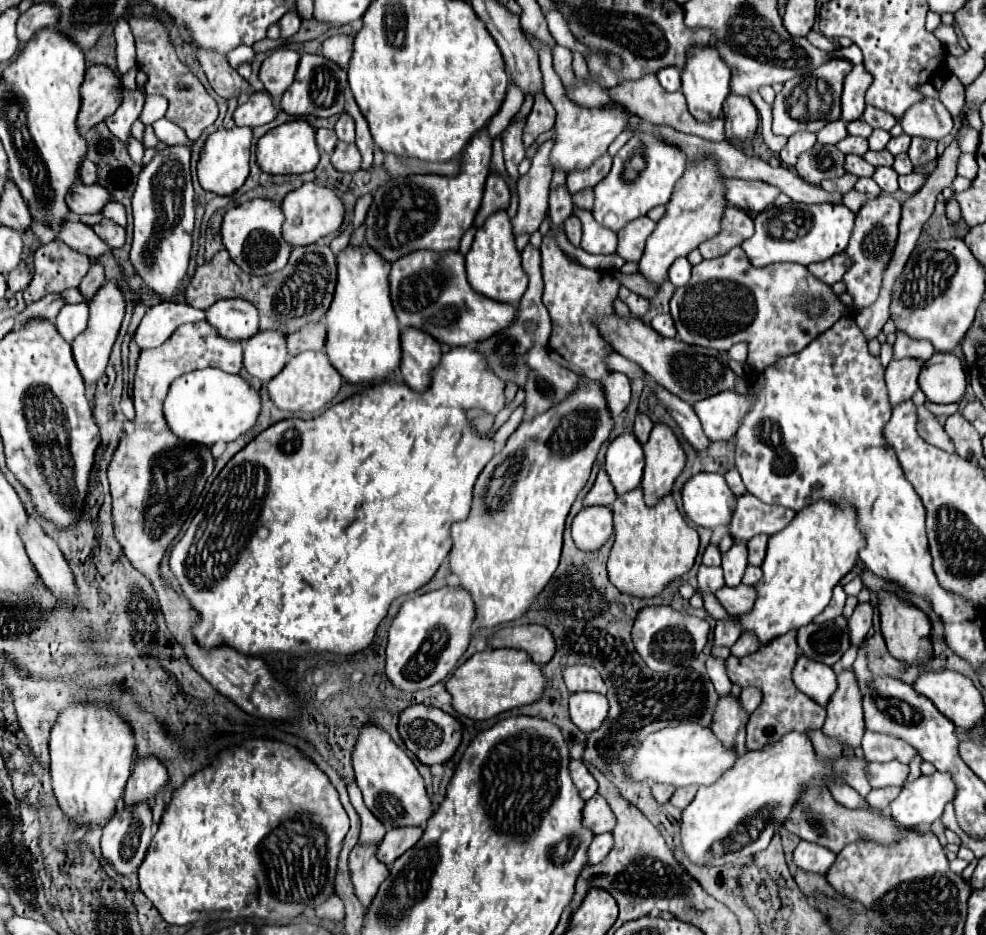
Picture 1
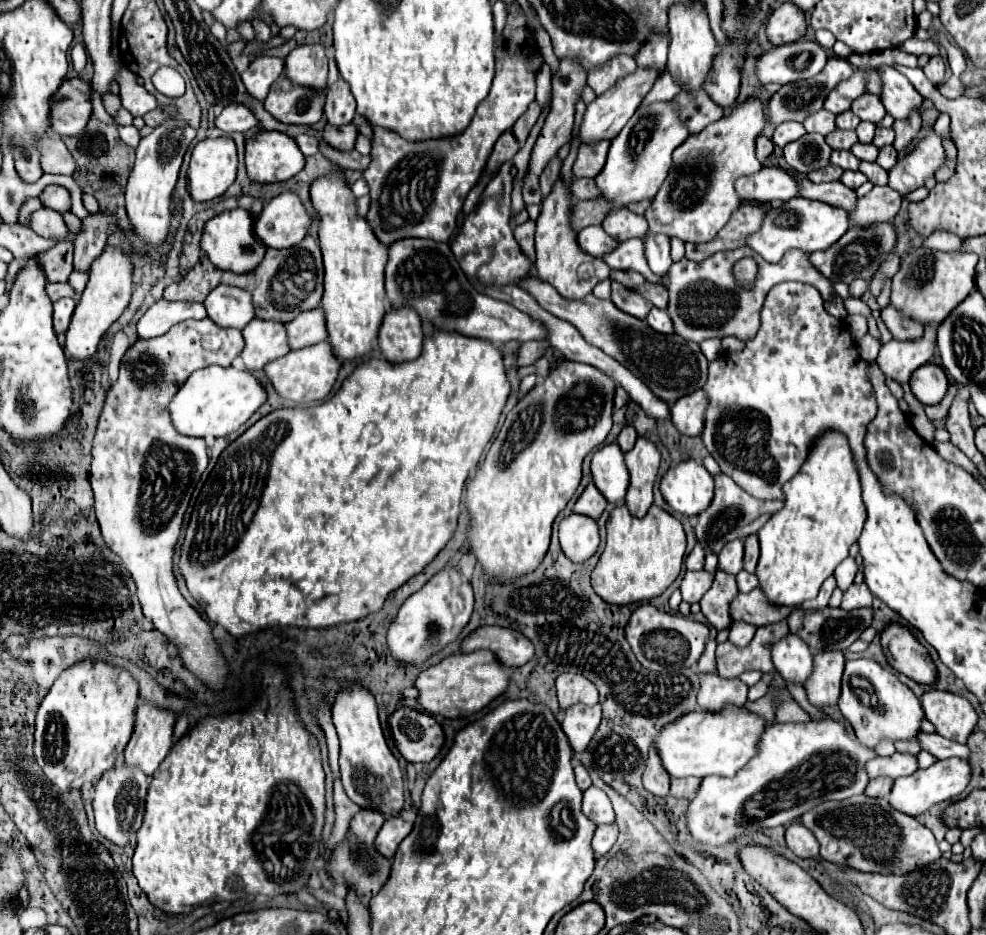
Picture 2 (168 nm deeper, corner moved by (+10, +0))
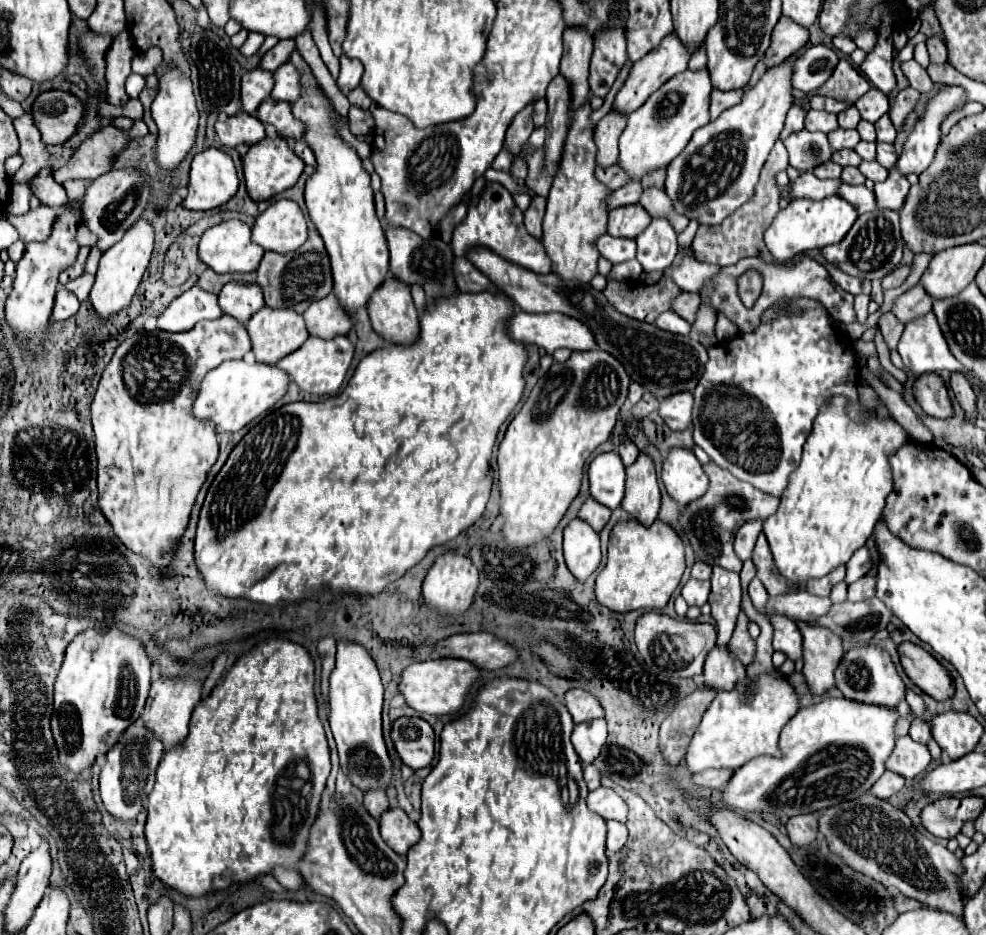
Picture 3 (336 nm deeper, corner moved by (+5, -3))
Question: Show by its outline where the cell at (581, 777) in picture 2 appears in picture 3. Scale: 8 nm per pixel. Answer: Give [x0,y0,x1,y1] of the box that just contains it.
[583,764,601,790]

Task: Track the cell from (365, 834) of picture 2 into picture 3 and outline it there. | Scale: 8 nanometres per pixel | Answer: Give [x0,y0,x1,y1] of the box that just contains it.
[363,792,389,820]

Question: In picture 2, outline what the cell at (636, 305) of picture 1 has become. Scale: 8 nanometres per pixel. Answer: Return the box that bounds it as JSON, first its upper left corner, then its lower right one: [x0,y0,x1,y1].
[612,281,654,319]

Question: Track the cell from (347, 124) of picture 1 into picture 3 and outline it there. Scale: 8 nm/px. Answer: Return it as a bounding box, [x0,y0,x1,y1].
[337,56,363,96]

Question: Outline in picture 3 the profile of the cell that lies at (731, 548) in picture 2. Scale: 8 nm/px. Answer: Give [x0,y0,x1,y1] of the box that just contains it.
[735,520,761,562]

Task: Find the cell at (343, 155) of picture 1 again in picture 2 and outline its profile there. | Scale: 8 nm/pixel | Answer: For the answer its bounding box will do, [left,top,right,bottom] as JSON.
[324,123,358,151]

